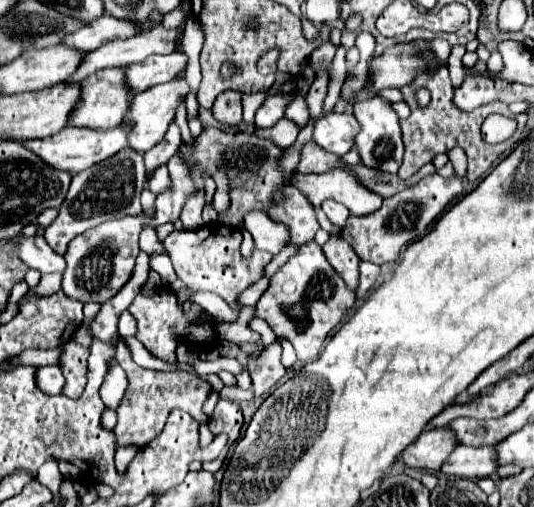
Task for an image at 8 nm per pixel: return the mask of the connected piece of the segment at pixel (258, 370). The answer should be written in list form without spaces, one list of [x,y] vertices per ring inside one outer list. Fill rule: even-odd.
[[[275,342],[269,348],[265,348],[265,352],[257,360],[249,360],[247,370],[253,380],[255,396],[263,396],[265,392],[269,392],[285,376],[279,344]]]

